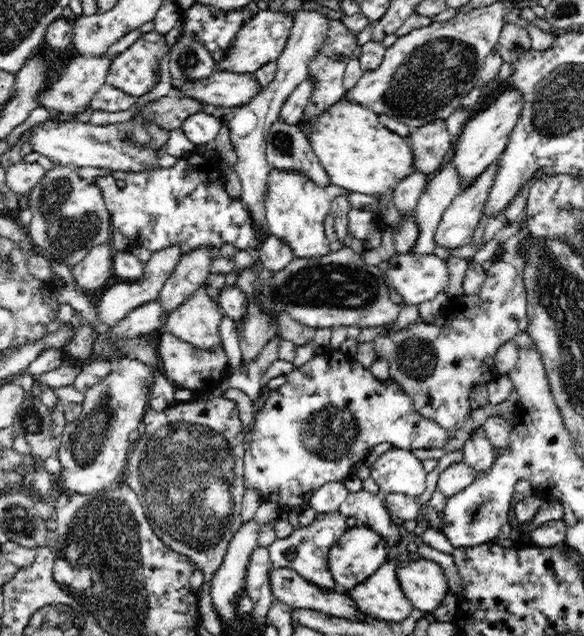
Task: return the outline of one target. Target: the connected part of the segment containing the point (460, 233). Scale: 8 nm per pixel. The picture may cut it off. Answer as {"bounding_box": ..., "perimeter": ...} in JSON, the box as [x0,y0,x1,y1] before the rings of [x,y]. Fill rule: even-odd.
{"bounding_box":[436,161,498,249],"perimeter":[[[498,161],[474,179],[469,188],[462,190],[442,214],[436,229],[436,245],[446,249],[464,247],[472,242],[474,229],[483,216],[484,203],[498,172]]]}

